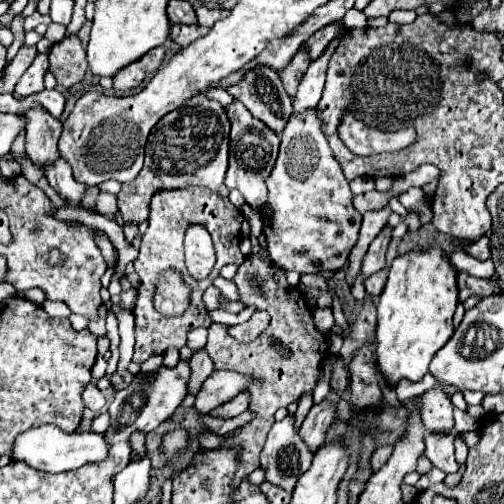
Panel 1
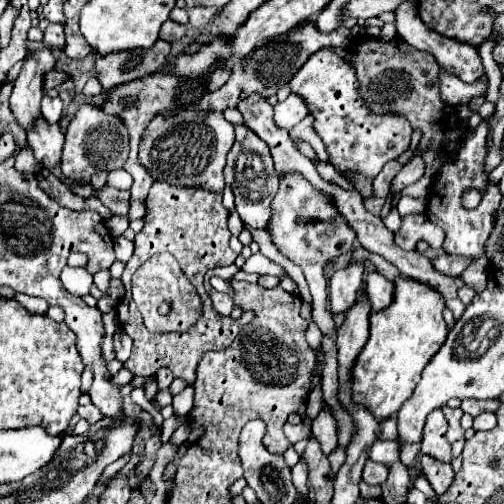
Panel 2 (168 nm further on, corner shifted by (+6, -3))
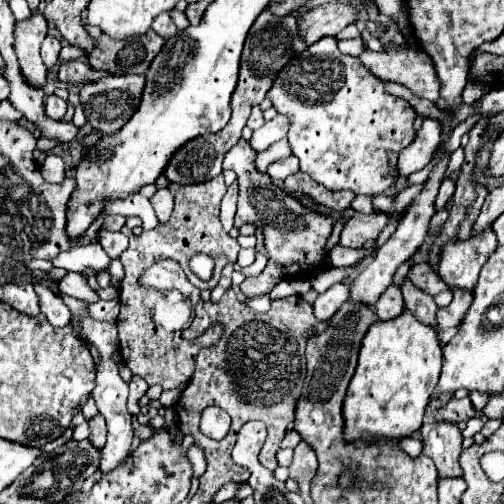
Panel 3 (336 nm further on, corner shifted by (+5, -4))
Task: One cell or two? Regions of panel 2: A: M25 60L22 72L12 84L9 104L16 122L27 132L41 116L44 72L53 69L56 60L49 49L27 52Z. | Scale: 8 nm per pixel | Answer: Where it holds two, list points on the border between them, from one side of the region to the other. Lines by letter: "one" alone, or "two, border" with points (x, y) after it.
A: one

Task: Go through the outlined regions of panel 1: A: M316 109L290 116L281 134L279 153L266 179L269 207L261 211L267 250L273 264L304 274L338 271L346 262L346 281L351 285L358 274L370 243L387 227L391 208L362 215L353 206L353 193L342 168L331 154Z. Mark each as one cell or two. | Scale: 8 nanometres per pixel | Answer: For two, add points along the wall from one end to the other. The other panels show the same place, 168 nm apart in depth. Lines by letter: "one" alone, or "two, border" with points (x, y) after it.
A: two, border (363, 215), (357, 239), (347, 257), (348, 261)

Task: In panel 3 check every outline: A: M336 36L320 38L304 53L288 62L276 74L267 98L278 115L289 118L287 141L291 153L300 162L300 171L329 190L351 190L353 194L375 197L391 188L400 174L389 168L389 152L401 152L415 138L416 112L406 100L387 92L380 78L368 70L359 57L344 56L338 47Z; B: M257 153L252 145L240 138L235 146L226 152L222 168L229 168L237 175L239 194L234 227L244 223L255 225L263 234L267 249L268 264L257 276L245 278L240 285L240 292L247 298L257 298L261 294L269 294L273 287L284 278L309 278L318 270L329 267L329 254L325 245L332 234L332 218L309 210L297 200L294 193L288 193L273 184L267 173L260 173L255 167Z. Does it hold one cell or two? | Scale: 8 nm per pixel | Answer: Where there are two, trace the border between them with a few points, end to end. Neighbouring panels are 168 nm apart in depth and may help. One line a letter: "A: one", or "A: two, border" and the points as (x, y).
A: one
B: one

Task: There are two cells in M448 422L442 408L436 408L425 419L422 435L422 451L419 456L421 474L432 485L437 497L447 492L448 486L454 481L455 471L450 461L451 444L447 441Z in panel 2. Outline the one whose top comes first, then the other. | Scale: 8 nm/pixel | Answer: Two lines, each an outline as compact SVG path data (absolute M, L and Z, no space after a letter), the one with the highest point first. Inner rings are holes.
M436 408L429 413L425 419L422 435L421 454L429 455L437 461L450 462L453 459L451 455L451 444L447 441L446 431L448 422L442 408Z
M421 454L418 467L421 468L421 474L432 485L437 497L443 496L454 481L455 471L450 462L437 461L434 457Z

